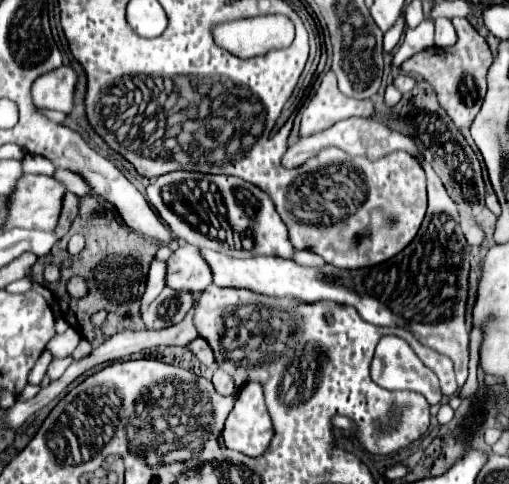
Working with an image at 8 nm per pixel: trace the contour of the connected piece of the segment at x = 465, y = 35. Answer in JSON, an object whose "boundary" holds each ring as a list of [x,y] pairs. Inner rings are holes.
{"boundary":[[[452,18],[452,22],[456,24],[458,42],[450,48],[434,46],[434,48],[414,54],[410,60],[402,64],[402,72],[408,76],[420,74],[426,82],[430,82],[438,94],[440,106],[452,118],[452,122],[462,132],[462,136],[470,138],[468,128],[474,116],[478,114],[484,94],[486,94],[486,72],[488,72],[488,66],[492,64],[492,54],[486,40],[472,28],[472,24],[466,18]]]}

